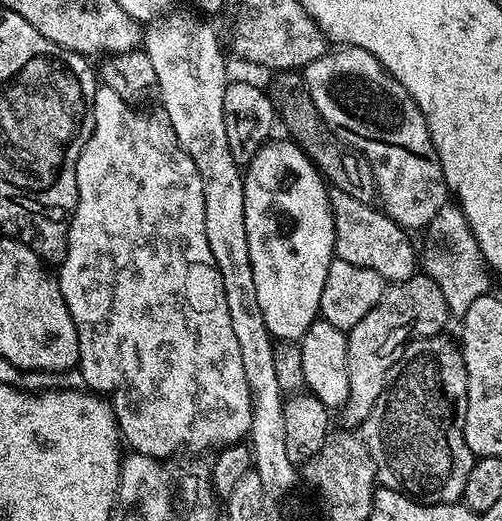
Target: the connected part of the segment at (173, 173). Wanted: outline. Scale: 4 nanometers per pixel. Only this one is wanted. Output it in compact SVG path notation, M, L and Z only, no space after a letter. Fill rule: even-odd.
M98 85L93 101L93 131L79 156L79 164L75 168L75 180L77 181L77 211L73 214L73 219L69 225L69 243L67 244L67 256L60 262L59 281L63 300L67 300L67 308L71 312L71 320L75 320L75 332L79 332L79 360L77 366L80 369L85 386L92 393L104 396L109 405L112 406L117 417L117 426L121 429L121 436L124 445L130 451L146 454L158 460L166 460L172 454L177 454L180 450L193 450L189 452L201 452L197 450L209 450L214 448L224 448L240 443L248 435L251 428L251 412L253 411L253 397L247 384L247 372L243 372L243 352L239 352L239 340L235 338L235 332L231 329L231 312L227 312L227 296L223 296L223 280L219 276L219 268L215 264L215 256L211 256L211 248L207 245L207 228L205 227L205 217L203 216L203 180L199 176L199 168L195 168L195 160L187 156L187 152L179 144L179 136L175 136L175 128L171 128L171 120L164 110L154 109L154 114L141 114L140 109L134 108L128 102L122 100L111 88Z

